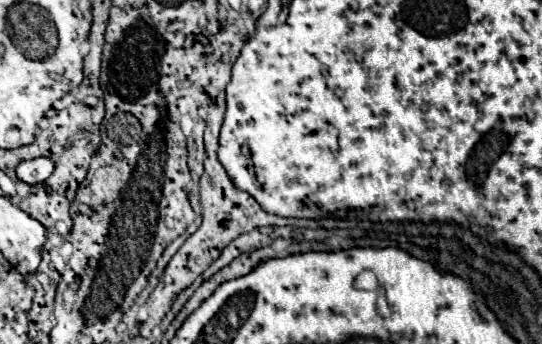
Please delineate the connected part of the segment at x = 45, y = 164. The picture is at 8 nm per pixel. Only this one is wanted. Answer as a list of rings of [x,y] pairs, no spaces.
[[[38,157],[38,159],[30,159],[30,161],[22,161],[18,167],[16,167],[16,175],[20,181],[24,183],[30,183],[30,185],[36,185],[36,183],[42,183],[46,181],[54,171],[54,163],[46,157]]]

